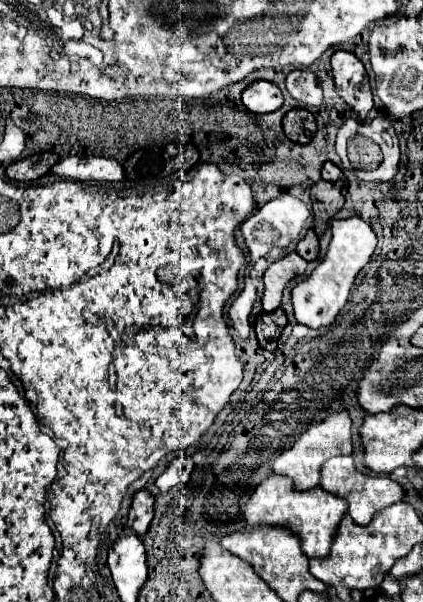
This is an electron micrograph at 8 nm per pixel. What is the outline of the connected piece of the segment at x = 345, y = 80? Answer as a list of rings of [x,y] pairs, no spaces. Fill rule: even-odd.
[[[335,51],[331,65],[337,93],[361,119],[365,119],[367,111],[373,107],[373,95],[363,63],[349,51]]]

